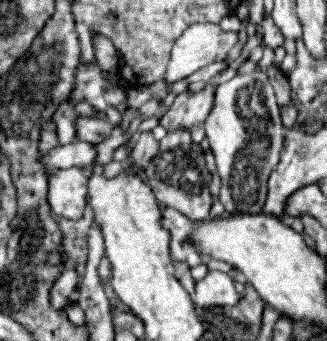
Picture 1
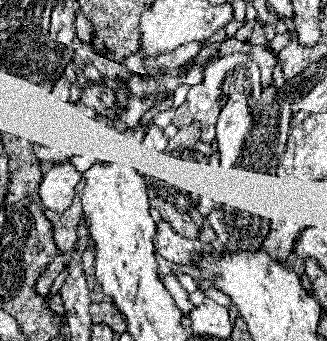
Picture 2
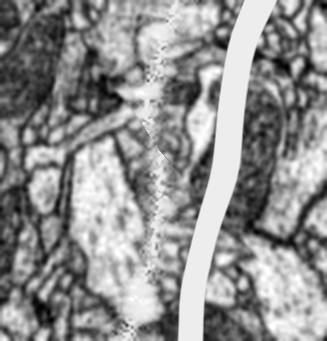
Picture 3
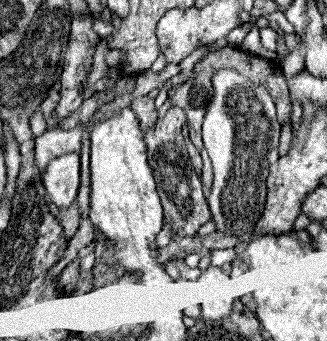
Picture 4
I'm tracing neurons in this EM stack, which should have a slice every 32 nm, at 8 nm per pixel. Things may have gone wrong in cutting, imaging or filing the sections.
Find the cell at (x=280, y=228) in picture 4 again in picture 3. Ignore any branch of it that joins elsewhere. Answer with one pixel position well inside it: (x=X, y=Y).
(x=317, y=156)

